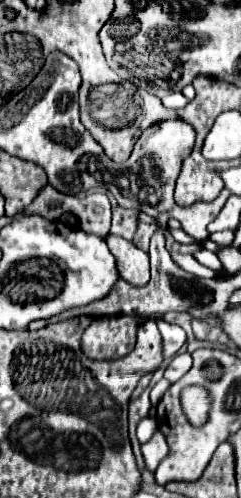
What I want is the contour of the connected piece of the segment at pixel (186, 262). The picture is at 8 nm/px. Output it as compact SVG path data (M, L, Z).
M170 252L172 259L183 267L189 273L195 273L197 277L205 277L205 279L215 279L215 271L209 267L203 267L201 263L197 263L190 254L181 254L177 252Z

